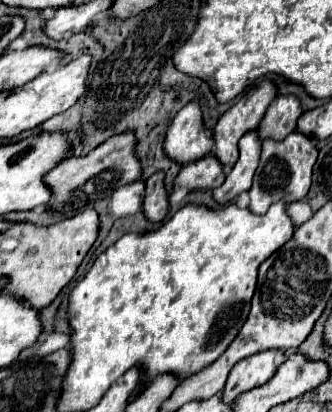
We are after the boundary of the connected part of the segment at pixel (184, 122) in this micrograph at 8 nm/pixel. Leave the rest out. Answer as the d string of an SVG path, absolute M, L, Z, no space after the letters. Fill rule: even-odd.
M194 98L172 120L166 132L164 152L176 162L188 164L210 154L212 148L214 134L206 130L200 98Z

